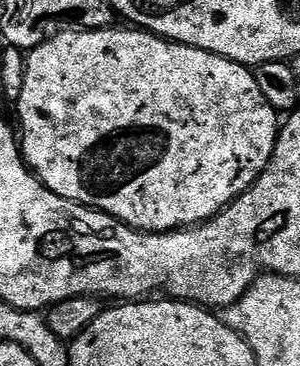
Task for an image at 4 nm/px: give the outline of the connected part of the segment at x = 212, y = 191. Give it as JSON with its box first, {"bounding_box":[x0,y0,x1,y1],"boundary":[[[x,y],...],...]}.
{"bounding_box":[16,27,280,233],"boundary":[[[111,27],[109,29],[80,29],[68,33],[61,33],[52,39],[48,39],[43,45],[38,45],[35,49],[29,50],[26,58],[24,91],[16,99],[18,117],[22,120],[22,133],[20,129],[20,148],[22,156],[30,172],[33,173],[42,184],[48,186],[48,188],[56,195],[60,195],[69,201],[76,201],[79,205],[88,205],[91,209],[98,209],[102,213],[112,215],[116,220],[124,222],[125,225],[131,225],[133,229],[141,229],[143,233],[172,233],[179,229],[189,229],[193,226],[211,221],[216,214],[227,209],[241,193],[245,193],[247,189],[251,189],[259,175],[270,166],[270,160],[274,154],[274,149],[278,146],[280,114],[277,109],[271,107],[268,103],[268,99],[264,99],[264,95],[260,92],[260,87],[256,83],[253,72],[251,72],[247,66],[236,63],[235,61],[229,61],[226,57],[221,57],[215,53],[209,53],[203,49],[197,49],[191,45],[179,45],[176,41],[167,41],[164,37],[147,33],[137,27],[126,27],[130,29],[118,28],[119,27]]]}

